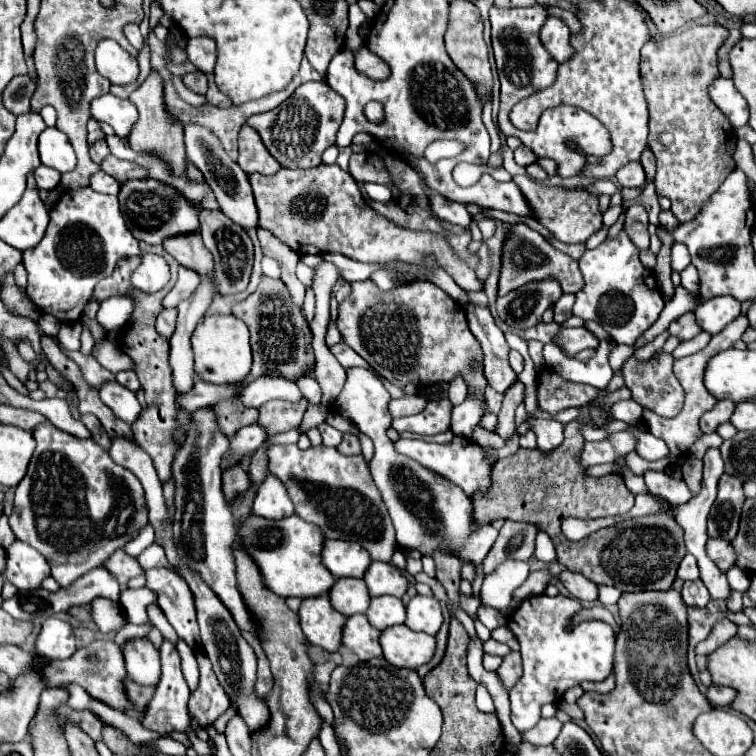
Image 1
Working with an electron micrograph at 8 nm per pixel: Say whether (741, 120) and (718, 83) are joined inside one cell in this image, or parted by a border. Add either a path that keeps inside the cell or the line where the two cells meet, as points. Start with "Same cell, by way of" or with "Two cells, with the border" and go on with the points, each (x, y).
Same cell, by way of (731, 102)

